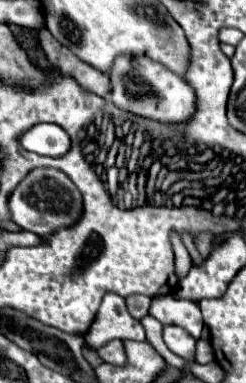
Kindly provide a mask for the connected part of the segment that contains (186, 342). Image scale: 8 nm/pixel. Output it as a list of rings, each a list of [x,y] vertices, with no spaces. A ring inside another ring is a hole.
[[[165,327],[163,329],[163,341],[165,345],[179,357],[183,357],[185,361],[195,361],[195,345],[197,341],[185,333],[185,329],[179,327]]]

